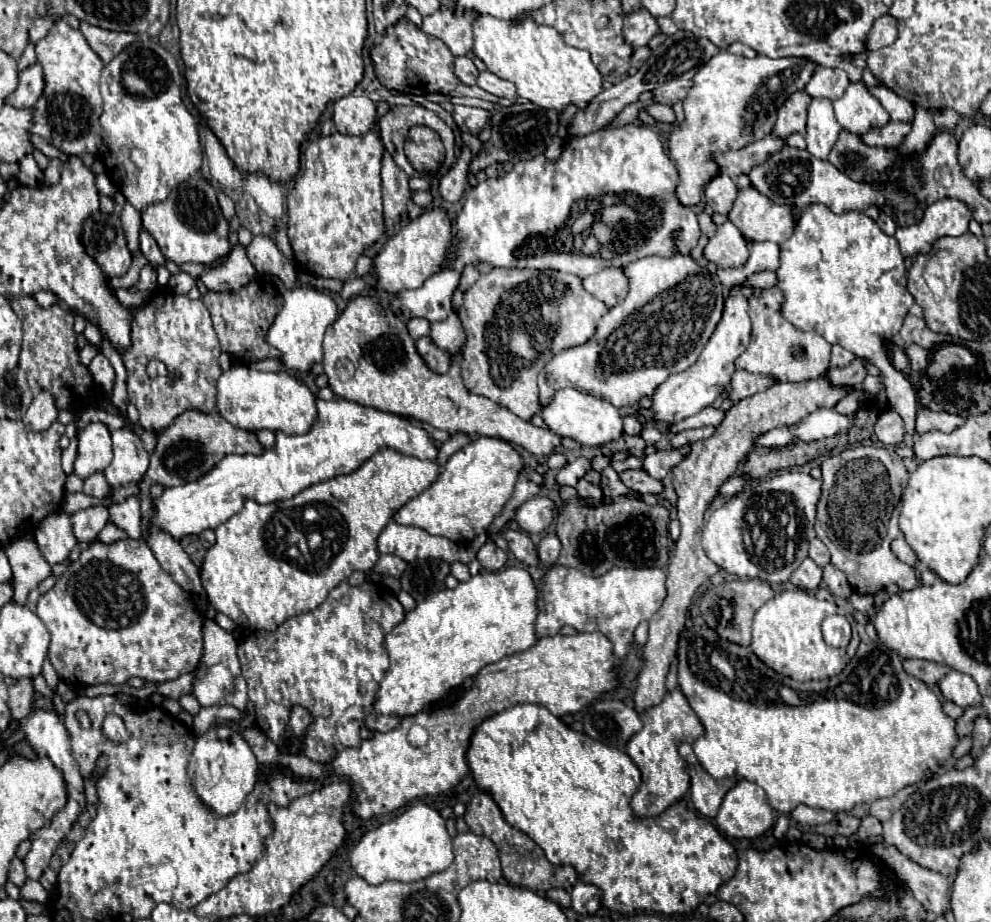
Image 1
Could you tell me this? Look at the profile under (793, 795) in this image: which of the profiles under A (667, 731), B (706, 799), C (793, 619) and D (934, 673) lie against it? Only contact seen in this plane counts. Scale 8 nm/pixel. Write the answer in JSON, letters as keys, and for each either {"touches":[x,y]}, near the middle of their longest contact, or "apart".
{"A":{"touches":[694,712]},"B":{"touches":[701,764]},"C":{"touches":[834,675]},"D":{"touches":[914,677]}}

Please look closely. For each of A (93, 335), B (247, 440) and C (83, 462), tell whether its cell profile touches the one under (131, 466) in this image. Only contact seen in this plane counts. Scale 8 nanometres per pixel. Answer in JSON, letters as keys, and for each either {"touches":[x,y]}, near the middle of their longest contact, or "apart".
{"A":"apart","B":{"touches":[147,468]},"C":{"touches":[111,449]}}

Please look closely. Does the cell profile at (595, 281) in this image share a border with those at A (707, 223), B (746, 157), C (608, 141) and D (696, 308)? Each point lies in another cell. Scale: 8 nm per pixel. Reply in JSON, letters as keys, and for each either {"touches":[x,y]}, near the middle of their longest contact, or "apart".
{"A":"apart","B":"apart","C":{"touches":[600,271]},"D":{"touches":[626,289]}}

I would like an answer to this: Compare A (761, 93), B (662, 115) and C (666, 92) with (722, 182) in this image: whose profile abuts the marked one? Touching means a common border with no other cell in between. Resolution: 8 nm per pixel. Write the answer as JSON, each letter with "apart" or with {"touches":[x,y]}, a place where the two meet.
{"A":{"touches":[710,181]},"B":"apart","C":"apart"}

